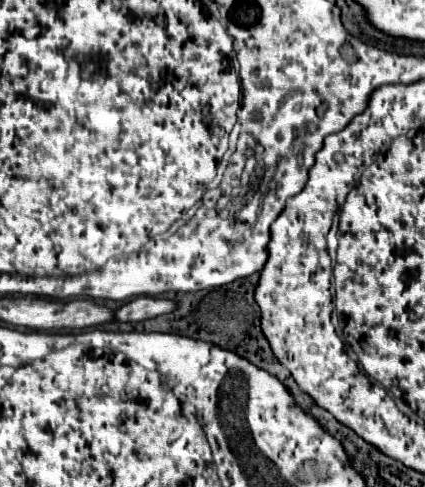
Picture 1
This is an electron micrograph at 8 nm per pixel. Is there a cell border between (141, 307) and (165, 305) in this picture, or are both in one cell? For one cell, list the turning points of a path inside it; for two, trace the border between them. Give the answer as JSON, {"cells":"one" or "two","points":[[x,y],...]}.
{"cells":"one","points":[[153,307]]}

